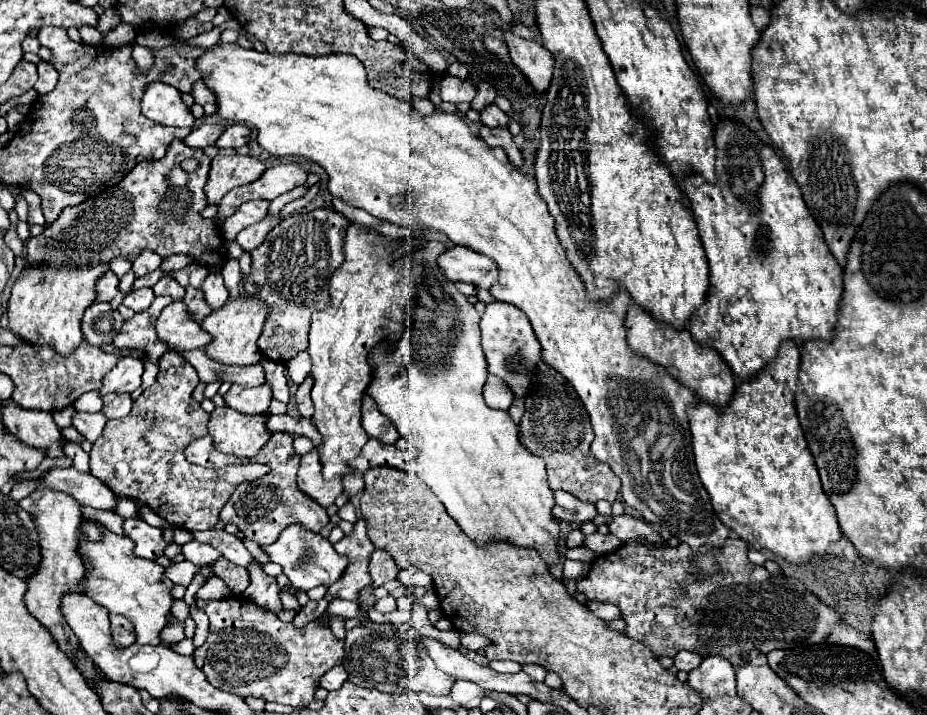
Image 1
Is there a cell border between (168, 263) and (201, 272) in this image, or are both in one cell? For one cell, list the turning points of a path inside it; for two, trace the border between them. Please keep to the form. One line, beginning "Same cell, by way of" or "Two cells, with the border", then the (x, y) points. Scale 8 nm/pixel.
Two cells, with the border (169, 276), (169, 274), (171, 274), (172, 272), (177, 272), (178, 270), (185, 268), (192, 262)

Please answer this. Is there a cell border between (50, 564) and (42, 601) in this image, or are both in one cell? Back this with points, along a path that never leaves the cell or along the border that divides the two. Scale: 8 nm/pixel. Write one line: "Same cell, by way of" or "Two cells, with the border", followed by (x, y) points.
Same cell, by way of (47, 584)

